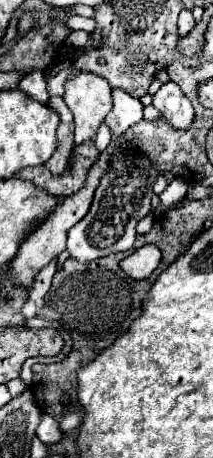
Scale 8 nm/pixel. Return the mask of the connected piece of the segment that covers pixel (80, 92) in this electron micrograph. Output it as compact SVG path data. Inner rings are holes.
M78 72L66 82L64 88L64 102L72 110L76 124L74 142L82 144L86 140L92 140L98 126L112 110L110 84L92 72Z

